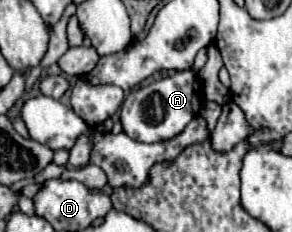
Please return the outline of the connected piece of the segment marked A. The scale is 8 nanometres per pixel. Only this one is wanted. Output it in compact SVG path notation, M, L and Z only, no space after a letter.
M182 70L174 76L156 80L148 86L134 90L122 104L120 122L124 132L140 142L160 142L170 140L180 134L186 124L198 114L202 106L202 84L194 70Z

